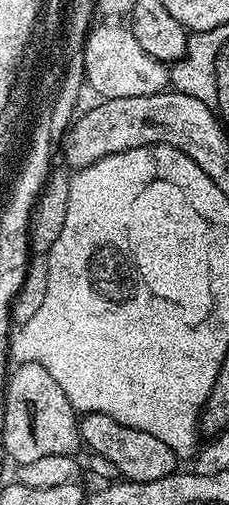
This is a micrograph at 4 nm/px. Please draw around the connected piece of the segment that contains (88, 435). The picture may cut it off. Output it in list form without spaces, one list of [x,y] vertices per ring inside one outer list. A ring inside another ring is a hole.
[[[84,414],[79,418],[79,437],[84,447],[88,446],[88,451],[97,456],[105,456],[105,460],[110,460],[119,473],[119,478],[129,482],[144,482],[145,480],[161,480],[161,476],[169,476],[176,473],[175,457],[177,451],[169,448],[169,444],[157,440],[157,436],[149,436],[149,432],[141,432],[137,428],[129,428],[111,416],[104,414]]]

